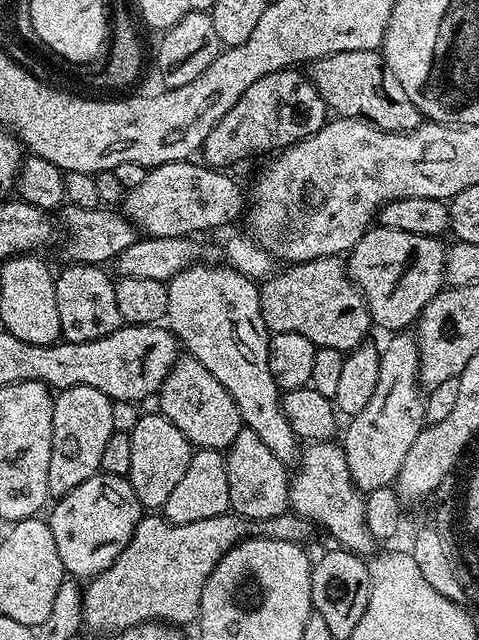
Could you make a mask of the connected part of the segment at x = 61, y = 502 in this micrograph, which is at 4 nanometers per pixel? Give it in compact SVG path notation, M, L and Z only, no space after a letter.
M103 472L93 474L84 484L76 484L72 492L57 499L53 505L49 507L48 521L56 540L56 552L60 552L60 564L64 564L67 575L78 580L89 580L108 569L128 540L132 540L136 524L144 517L144 507L129 477Z

